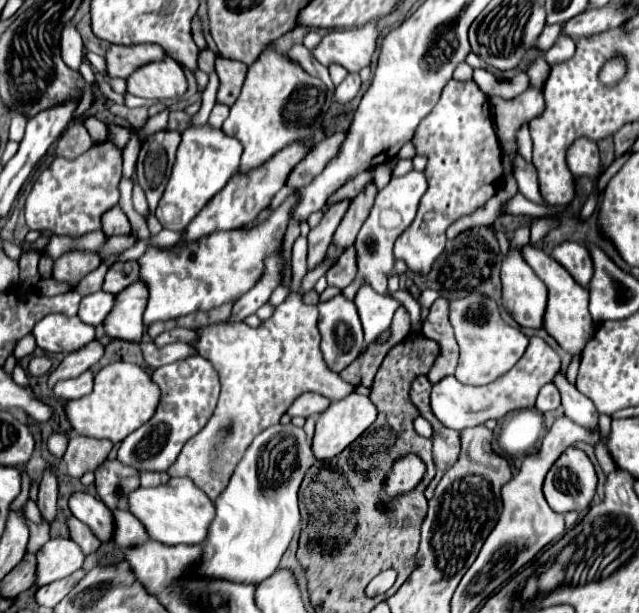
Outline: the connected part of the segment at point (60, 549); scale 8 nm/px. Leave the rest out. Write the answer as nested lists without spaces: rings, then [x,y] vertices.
[[[50,539],[36,553],[36,587],[64,579],[84,563],[82,549],[72,539]]]

